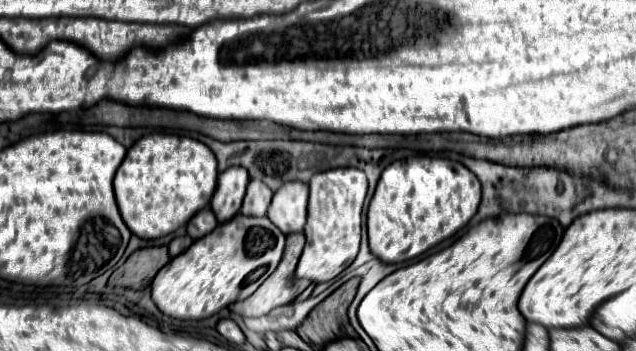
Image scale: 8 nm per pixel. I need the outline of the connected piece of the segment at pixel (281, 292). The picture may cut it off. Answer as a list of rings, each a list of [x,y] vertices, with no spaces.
[[[294,233],[286,237],[286,249],[276,271],[244,301],[232,303],[230,311],[242,317],[260,317],[270,313],[274,307],[288,305],[296,299],[310,283],[294,277],[296,263],[304,247],[304,233]]]

